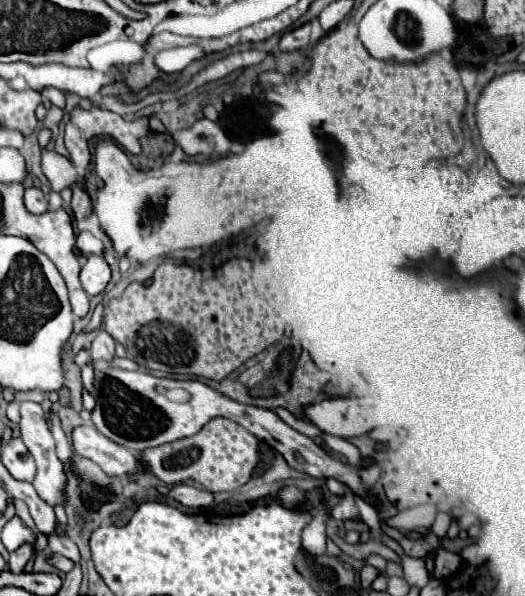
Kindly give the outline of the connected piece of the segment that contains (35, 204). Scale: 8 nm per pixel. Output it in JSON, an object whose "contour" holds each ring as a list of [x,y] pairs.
{"contour":[[[26,188],[26,192],[24,192],[24,206],[32,214],[42,214],[42,212],[48,210],[46,196],[38,188]]]}

